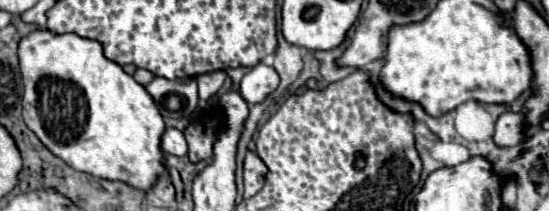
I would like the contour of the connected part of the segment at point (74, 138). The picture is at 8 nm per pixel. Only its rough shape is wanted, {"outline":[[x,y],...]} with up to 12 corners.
{"outline":[[19,41],[23,119],[75,171],[149,189],[153,97],[101,43]]}

